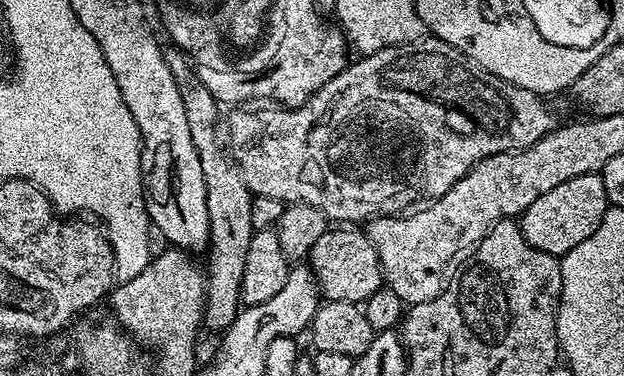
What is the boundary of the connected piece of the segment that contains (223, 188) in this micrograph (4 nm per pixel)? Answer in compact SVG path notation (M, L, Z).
M170 47L164 48L163 54L165 63L169 63L169 71L173 71L173 79L177 79L177 91L181 91L181 104L185 107L189 135L193 135L193 143L201 159L201 171L205 175L205 195L211 224L211 258L208 259L207 265L205 264L207 294L203 304L203 329L212 329L219 335L235 322L241 308L241 279L245 275L245 257L249 255L249 243L256 231L251 210L253 194L247 190L242 169L233 160L232 154L223 150L223 145L219 142L221 117L219 121L220 106L215 96L209 91L209 87L205 87L205 83L201 83L190 60L187 62L177 50Z

